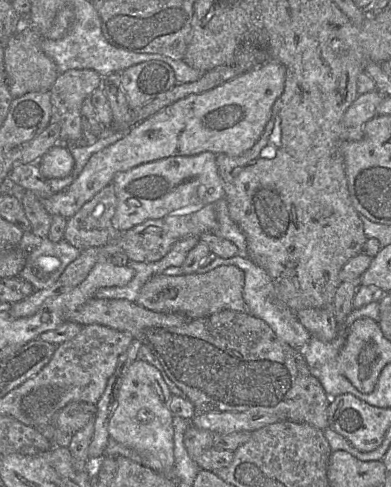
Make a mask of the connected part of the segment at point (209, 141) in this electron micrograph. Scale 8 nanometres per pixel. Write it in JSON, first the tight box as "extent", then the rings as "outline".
{"extent":[41,60,286,216],"outline":[[[269,60],[209,91],[180,99],[132,126],[119,140],[94,153],[79,176],[65,190],[41,198],[51,215],[74,216],[114,176],[141,164],[173,156],[193,156],[205,151],[240,156],[261,137],[271,117],[272,106],[283,93],[286,68]]]}

